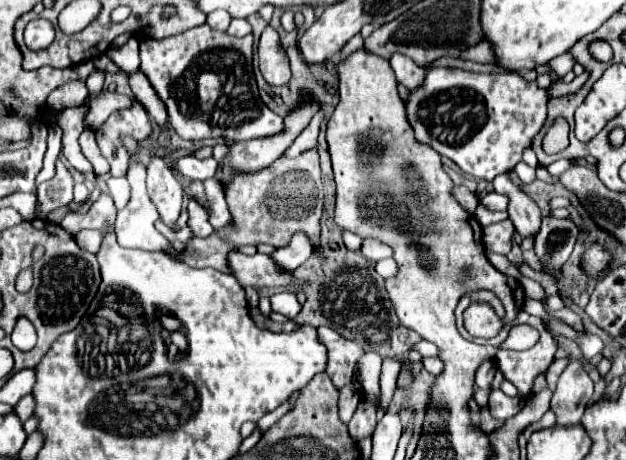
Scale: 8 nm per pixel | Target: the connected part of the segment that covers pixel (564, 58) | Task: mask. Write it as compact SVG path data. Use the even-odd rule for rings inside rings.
M564 53L564 55L556 57L556 59L552 59L548 65L552 71L556 71L556 73L562 77L562 75L566 75L568 71L572 71L572 67L576 65L576 59L574 59L572 53Z

